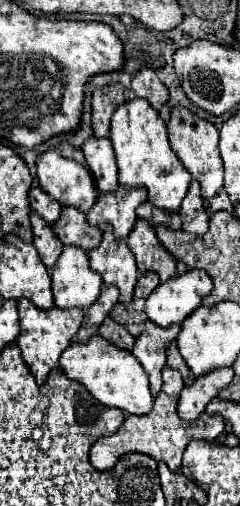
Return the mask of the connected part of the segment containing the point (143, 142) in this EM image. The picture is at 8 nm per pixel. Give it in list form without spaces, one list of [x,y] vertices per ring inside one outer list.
[[[132,99],[118,105],[110,121],[110,141],[118,161],[120,185],[144,187],[152,205],[166,211],[178,211],[192,177],[172,151],[166,135],[166,123],[158,115],[158,111],[152,109],[146,99]]]

